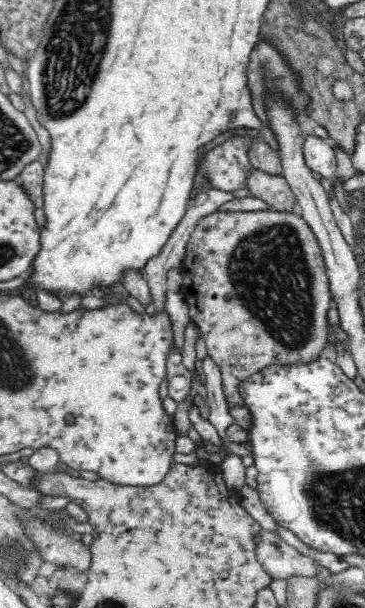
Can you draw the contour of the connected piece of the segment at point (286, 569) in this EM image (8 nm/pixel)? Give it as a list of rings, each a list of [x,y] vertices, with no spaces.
[[[262,530],[259,548],[257,549],[258,561],[266,572],[274,579],[289,579],[292,576],[314,578],[322,569],[320,565],[309,557],[305,557],[276,533],[276,531]]]

